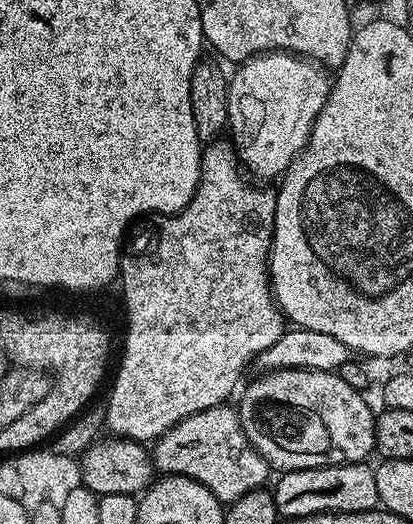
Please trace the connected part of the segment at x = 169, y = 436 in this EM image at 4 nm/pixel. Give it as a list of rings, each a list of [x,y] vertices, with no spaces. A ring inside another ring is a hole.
[[[222,405],[179,421],[152,444],[153,466],[165,475],[186,475],[199,481],[223,505],[239,501],[243,493],[262,490],[271,474],[269,463],[247,441],[241,419],[232,406]]]

